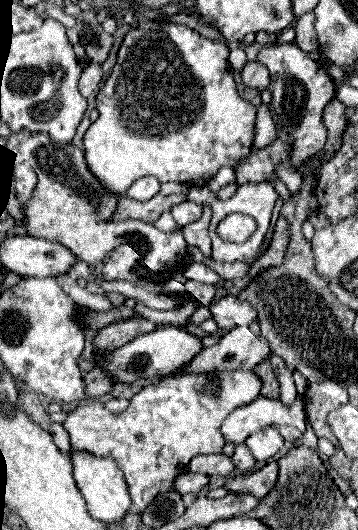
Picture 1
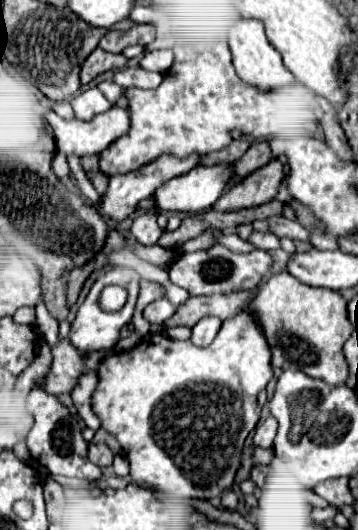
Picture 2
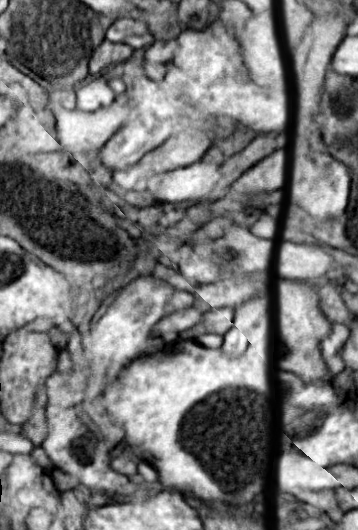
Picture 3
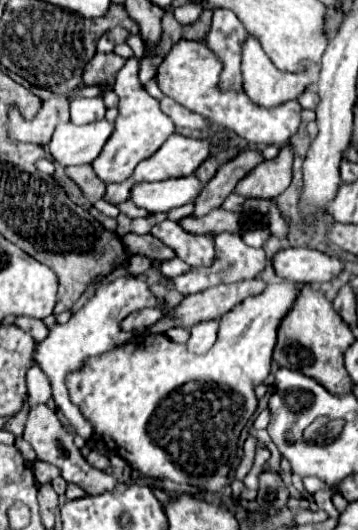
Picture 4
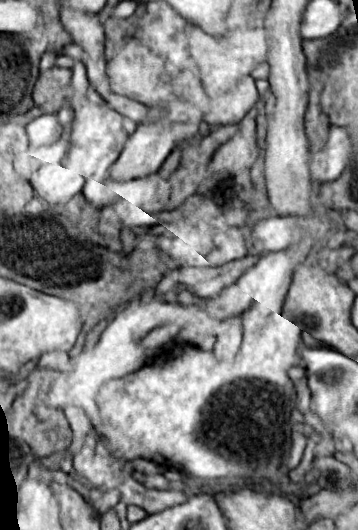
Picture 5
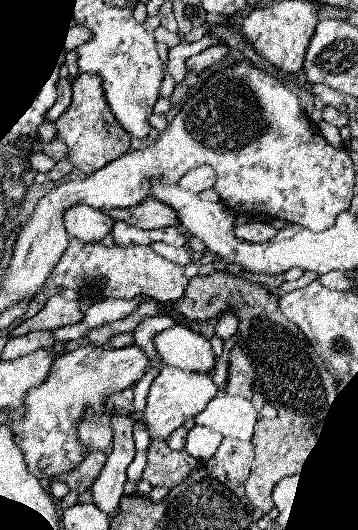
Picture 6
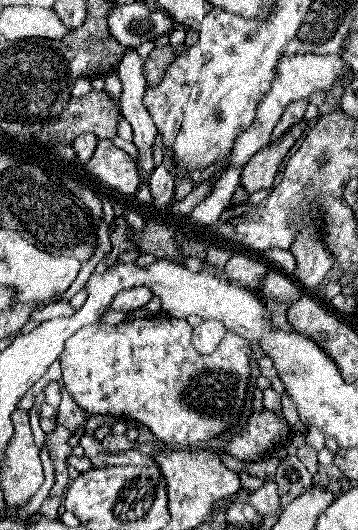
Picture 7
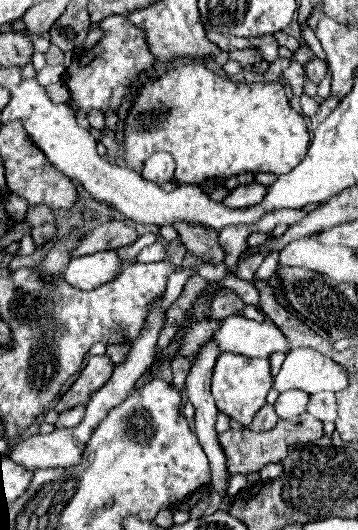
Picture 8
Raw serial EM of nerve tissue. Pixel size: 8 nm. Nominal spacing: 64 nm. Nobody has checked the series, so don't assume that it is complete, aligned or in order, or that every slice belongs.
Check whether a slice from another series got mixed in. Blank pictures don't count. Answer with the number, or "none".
none

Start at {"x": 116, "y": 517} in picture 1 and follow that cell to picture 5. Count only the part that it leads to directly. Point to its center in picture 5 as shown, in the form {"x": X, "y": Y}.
{"x": 222, "y": 61}

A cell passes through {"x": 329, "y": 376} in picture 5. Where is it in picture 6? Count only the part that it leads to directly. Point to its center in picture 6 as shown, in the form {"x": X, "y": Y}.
{"x": 123, "y": 50}

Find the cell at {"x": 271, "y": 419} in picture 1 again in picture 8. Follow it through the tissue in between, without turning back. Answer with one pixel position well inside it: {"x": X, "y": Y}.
{"x": 312, "y": 371}

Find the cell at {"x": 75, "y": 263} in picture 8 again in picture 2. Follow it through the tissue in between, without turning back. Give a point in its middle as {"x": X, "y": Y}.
{"x": 338, "y": 270}

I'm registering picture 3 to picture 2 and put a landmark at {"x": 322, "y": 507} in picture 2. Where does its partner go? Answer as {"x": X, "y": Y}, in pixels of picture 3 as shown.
{"x": 315, "y": 517}

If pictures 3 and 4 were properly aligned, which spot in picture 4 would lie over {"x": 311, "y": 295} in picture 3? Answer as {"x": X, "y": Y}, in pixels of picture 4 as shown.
{"x": 335, "y": 303}

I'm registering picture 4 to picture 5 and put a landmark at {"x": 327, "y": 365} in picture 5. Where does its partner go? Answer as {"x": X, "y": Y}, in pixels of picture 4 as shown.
{"x": 293, "y": 386}

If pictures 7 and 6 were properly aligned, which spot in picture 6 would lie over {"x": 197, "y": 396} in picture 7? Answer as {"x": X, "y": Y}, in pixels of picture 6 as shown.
{"x": 240, "y": 121}

